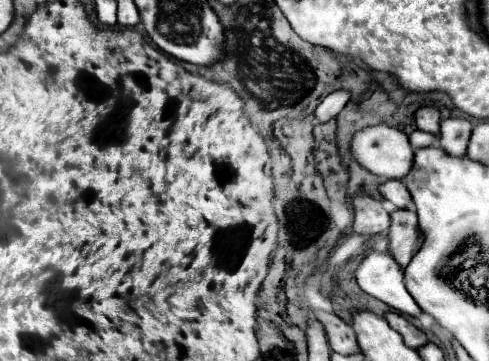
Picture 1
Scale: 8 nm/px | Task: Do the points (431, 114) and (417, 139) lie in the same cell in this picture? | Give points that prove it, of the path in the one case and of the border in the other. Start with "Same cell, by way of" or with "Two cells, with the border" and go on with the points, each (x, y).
Two cells, with the border (417, 128), (420, 131), (425, 131), (426, 133), (431, 133), (432, 135), (438, 137)

